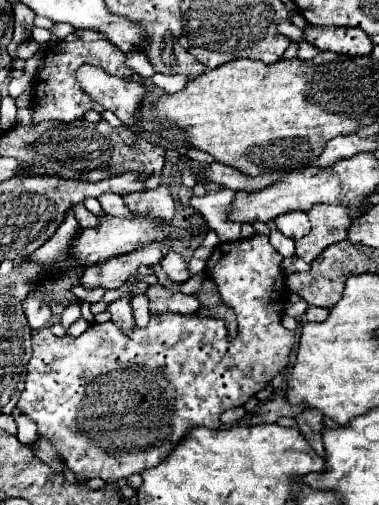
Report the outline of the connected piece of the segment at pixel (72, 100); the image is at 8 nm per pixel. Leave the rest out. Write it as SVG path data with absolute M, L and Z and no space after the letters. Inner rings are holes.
M107 40L59 42L45 52L43 70L41 70L41 74L35 76L35 82L33 82L33 90L35 90L35 94L33 94L35 96L35 100L33 100L33 124L45 122L45 120L75 122L75 120L85 118L85 112L89 112L93 108L93 100L91 100L89 94L85 94L85 90L79 86L79 82L69 82L69 80L75 80L75 74L83 64L99 66L111 76L119 76L119 78L125 78L125 80L135 80L135 82L141 82L141 84L145 82L143 76L139 76L129 66L125 66L125 54L119 52L119 48L111 46L111 42L107 42Z

